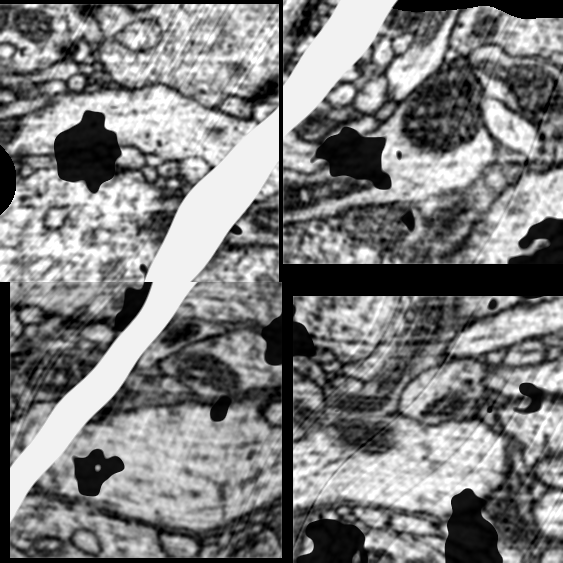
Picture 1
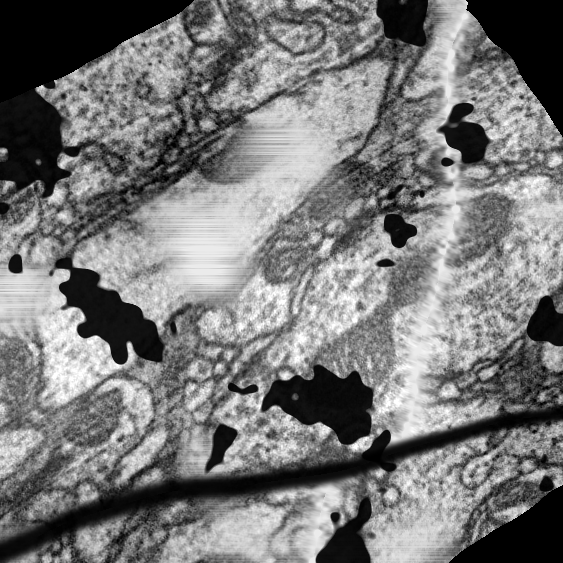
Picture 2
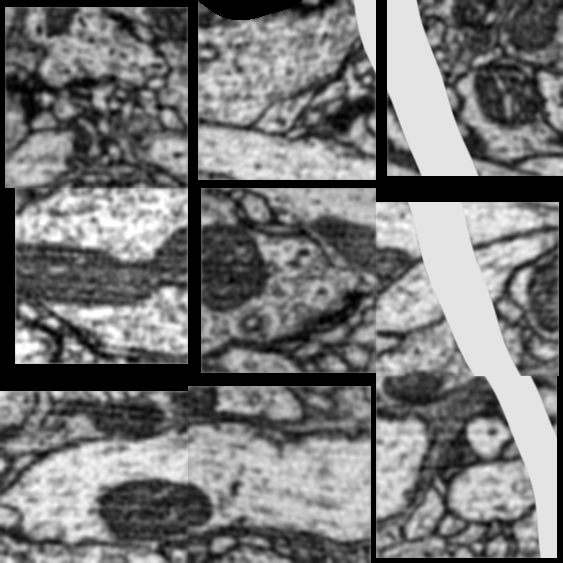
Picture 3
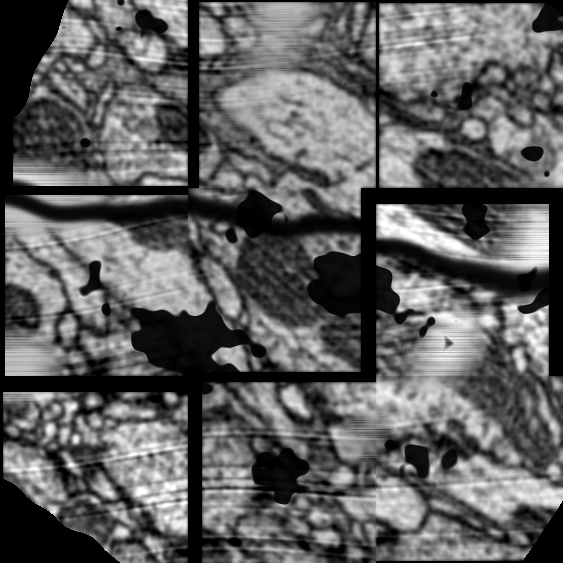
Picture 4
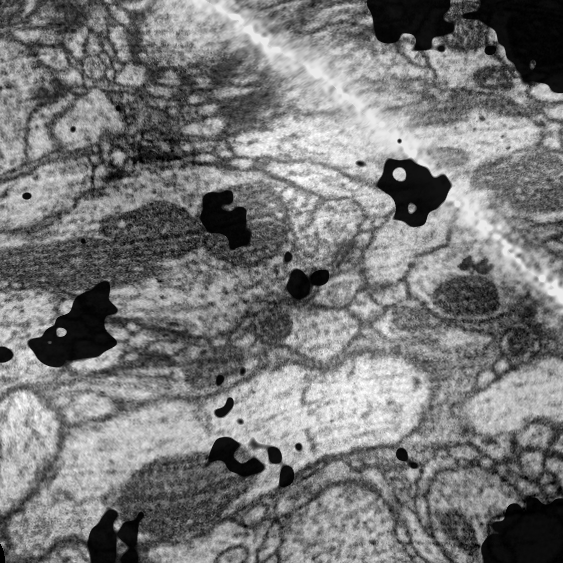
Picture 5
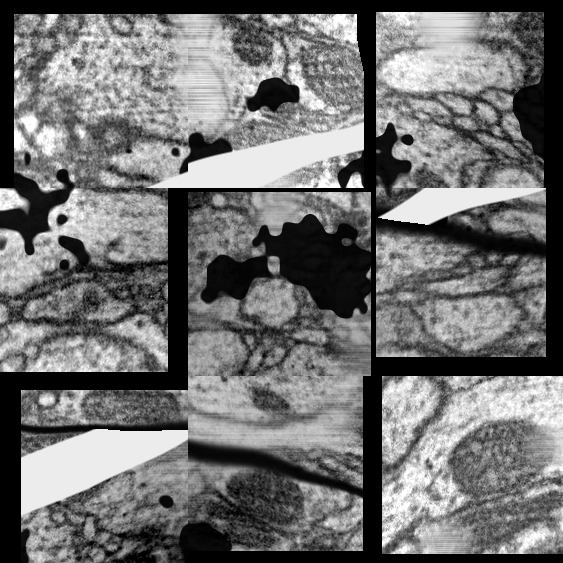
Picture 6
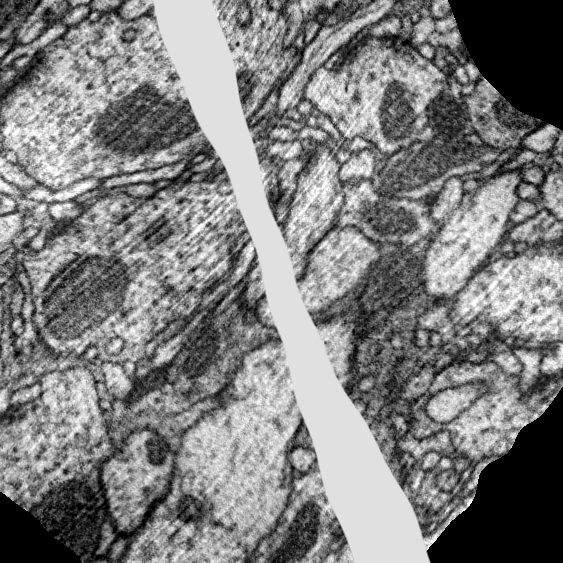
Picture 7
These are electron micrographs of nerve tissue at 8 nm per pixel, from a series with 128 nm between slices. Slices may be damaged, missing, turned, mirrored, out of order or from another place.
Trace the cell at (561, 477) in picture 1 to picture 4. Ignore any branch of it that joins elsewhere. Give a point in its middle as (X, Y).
(151, 52)

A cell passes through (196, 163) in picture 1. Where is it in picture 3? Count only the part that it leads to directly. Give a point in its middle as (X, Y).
(254, 206)

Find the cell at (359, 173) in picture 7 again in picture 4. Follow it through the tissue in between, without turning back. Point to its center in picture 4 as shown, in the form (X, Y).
(232, 180)

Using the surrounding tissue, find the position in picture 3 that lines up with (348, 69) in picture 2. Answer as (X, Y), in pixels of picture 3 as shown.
(34, 521)

